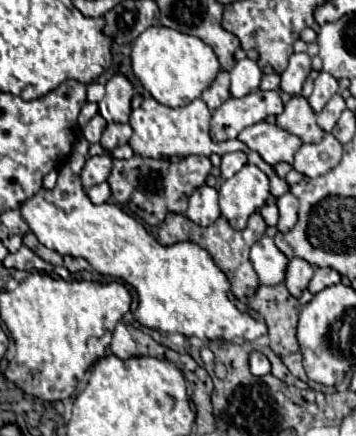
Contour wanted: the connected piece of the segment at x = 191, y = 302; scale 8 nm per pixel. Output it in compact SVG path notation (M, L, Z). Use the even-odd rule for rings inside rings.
M79 138L67 162L67 176L59 176L53 190L41 188L33 198L19 206L23 220L37 240L57 250L59 254L83 256L99 274L121 278L137 290L139 306L133 312L135 320L159 332L179 332L185 336L231 340L243 338L247 342L267 334L265 320L247 310L239 310L239 300L233 296L227 276L215 266L209 252L193 242L179 242L161 246L145 228L125 214L115 204L91 204L83 186L81 170L89 142Z

